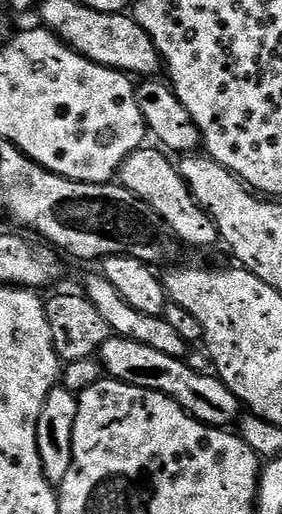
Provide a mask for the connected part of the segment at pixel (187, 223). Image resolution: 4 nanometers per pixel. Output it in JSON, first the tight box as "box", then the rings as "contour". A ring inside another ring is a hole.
{"box":[118,148,220,249],"contour":[[[148,148],[135,149],[124,160],[118,174],[119,184],[128,189],[139,201],[150,206],[163,219],[181,246],[197,245],[198,248],[204,249],[207,245],[217,244],[220,241],[220,228],[210,219],[208,212],[196,202],[173,158],[159,148]]]}

